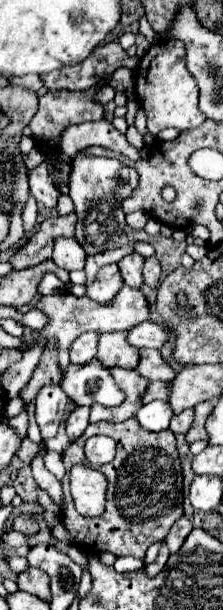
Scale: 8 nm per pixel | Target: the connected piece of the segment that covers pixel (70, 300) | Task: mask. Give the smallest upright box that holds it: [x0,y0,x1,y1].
[37,286,149,368]

